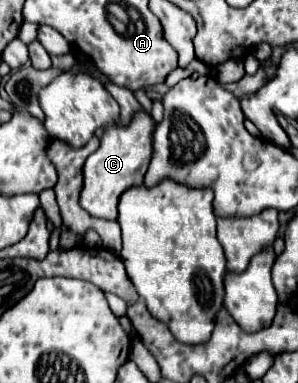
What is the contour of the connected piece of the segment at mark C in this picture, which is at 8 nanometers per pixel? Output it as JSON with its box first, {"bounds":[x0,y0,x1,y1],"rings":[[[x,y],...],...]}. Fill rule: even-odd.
{"bounds":[81,111,155,221],"rings":[[[145,111],[133,113],[129,125],[125,127],[119,125],[117,121],[103,127],[101,145],[95,153],[87,157],[83,167],[85,185],[81,191],[81,207],[87,209],[89,215],[117,221],[117,203],[121,193],[131,187],[143,185],[143,177],[153,155],[153,141],[151,141],[153,129],[155,129],[155,121]]]}

